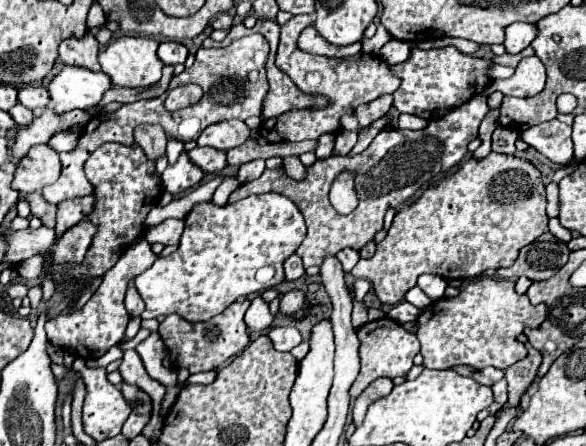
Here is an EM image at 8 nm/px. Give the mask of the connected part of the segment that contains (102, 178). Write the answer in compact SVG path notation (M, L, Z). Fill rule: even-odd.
M104 143L100 145L84 165L88 181L96 187L96 205L88 215L92 223L100 227L96 233L86 259L82 265L64 267L64 273L72 273L74 277L96 277L104 275L118 261L118 251L132 245L144 231L144 217L158 203L162 193L162 181L154 169L154 163L146 159L140 147L126 147L120 143Z

